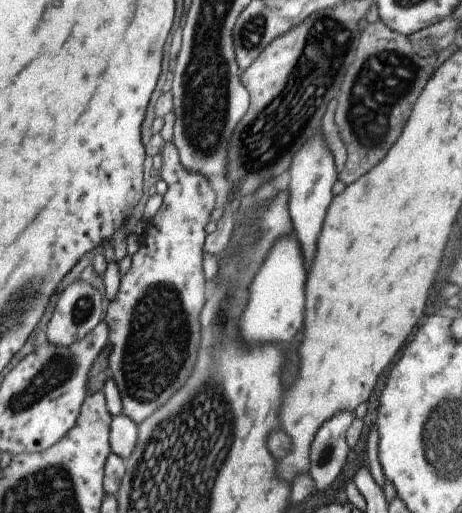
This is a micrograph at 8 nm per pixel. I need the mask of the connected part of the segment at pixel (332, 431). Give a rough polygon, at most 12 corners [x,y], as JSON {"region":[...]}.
{"region":[[337,412],[311,440],[308,474],[319,493],[347,460],[353,412]]}

